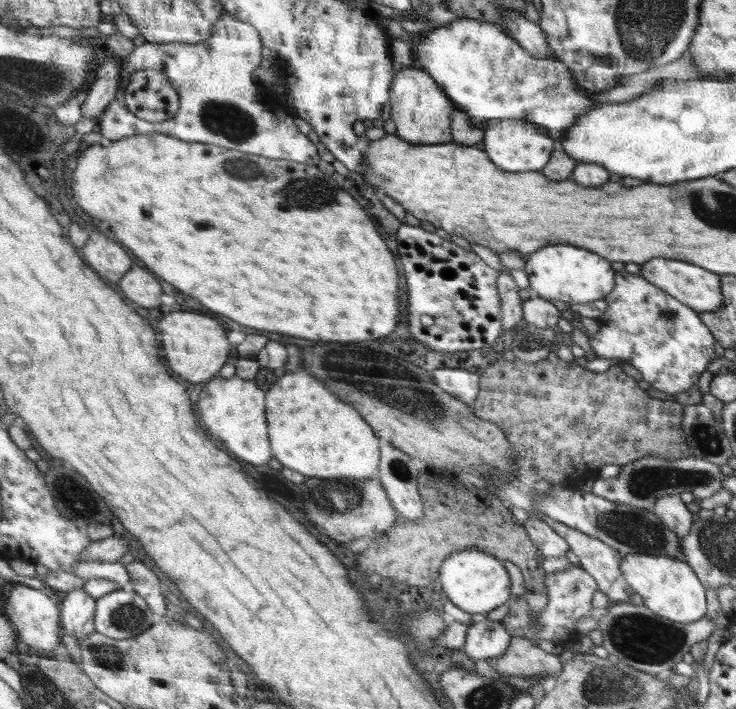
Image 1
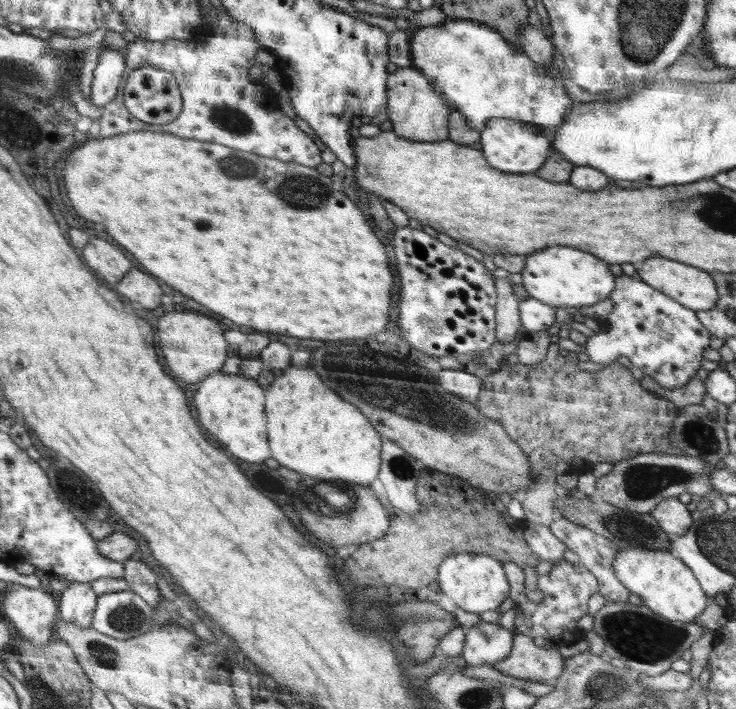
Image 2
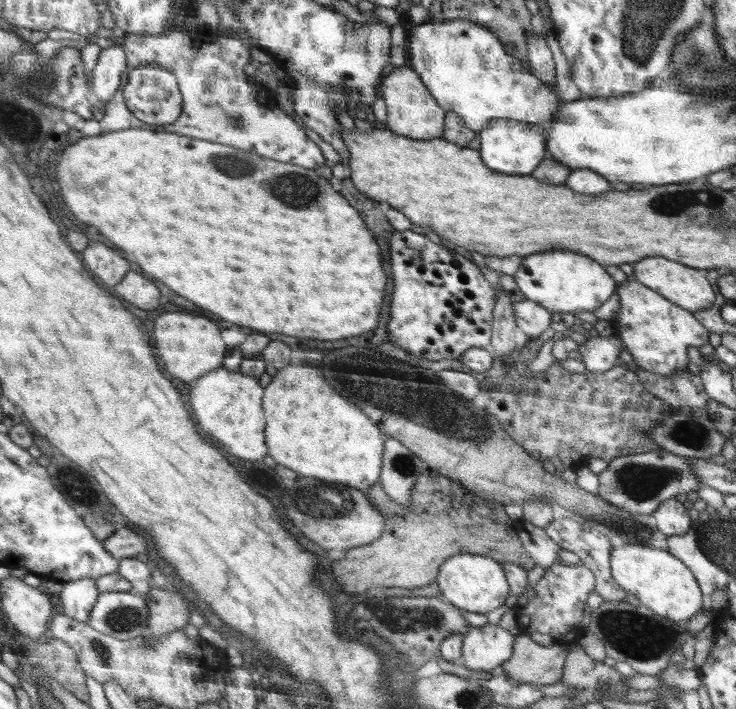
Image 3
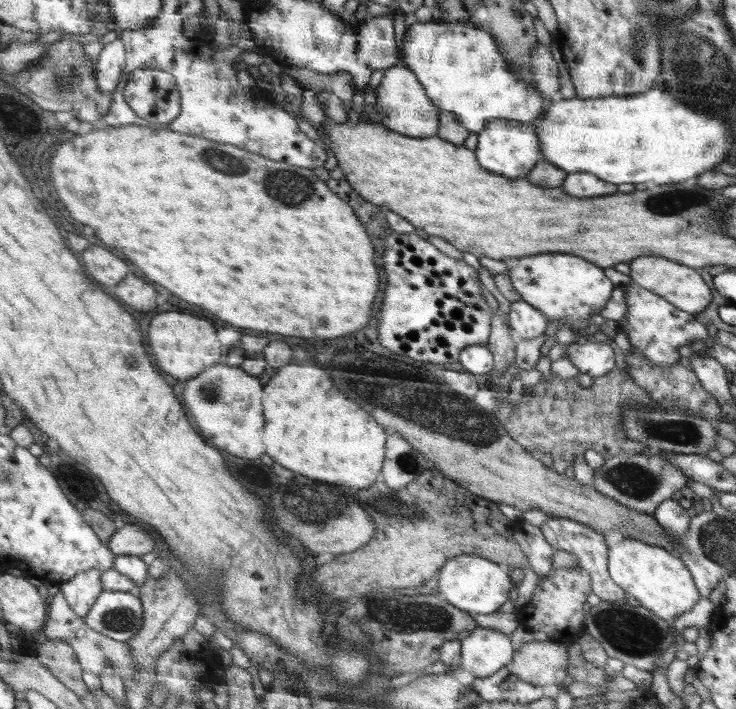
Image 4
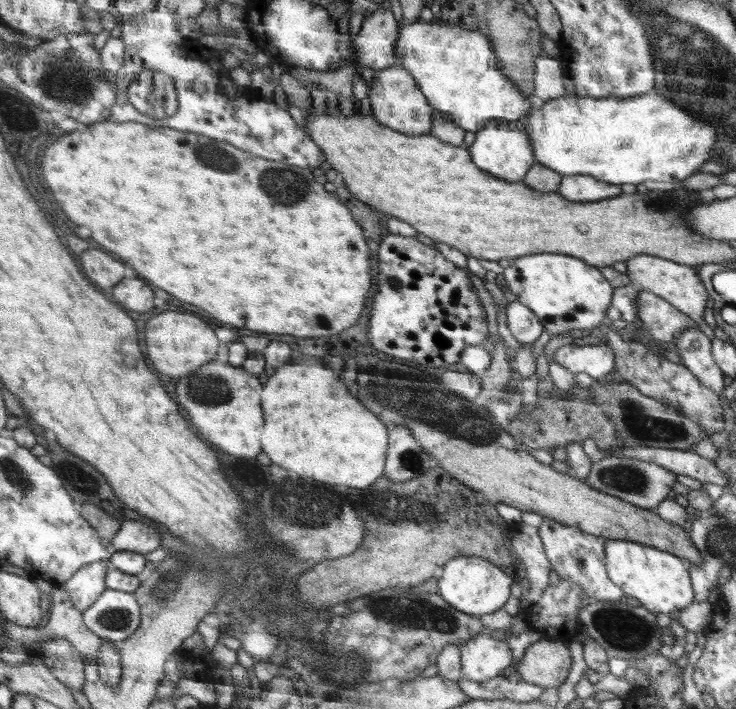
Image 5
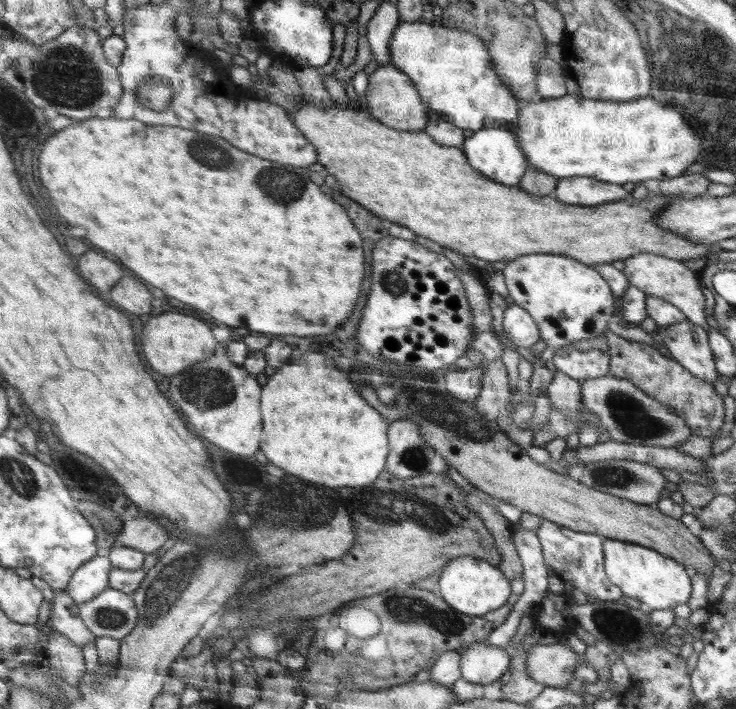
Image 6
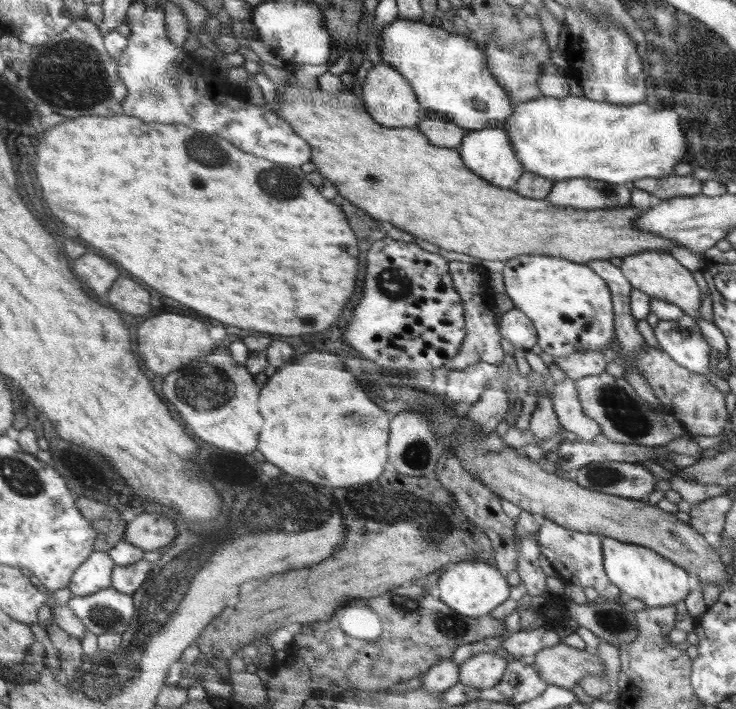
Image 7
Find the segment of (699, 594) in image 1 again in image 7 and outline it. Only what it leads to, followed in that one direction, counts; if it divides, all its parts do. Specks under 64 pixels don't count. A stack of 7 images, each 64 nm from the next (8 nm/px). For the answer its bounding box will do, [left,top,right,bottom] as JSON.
[602,537,691,607]

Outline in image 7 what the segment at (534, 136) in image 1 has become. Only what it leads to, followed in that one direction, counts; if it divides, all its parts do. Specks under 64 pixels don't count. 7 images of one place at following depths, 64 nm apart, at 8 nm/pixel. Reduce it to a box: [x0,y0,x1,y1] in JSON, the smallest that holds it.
[458,125,525,189]

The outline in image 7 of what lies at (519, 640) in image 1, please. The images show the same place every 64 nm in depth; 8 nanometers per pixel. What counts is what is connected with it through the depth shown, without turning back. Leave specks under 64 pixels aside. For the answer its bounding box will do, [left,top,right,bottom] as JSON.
[531,642,605,690]

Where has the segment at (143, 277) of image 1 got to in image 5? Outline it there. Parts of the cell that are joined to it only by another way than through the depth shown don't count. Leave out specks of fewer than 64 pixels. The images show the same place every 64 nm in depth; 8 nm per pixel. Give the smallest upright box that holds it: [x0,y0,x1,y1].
[112,278,154,312]

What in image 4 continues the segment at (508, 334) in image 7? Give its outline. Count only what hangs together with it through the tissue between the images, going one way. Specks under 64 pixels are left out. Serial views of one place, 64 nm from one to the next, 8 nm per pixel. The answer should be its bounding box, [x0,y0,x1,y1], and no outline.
[508,299,549,340]

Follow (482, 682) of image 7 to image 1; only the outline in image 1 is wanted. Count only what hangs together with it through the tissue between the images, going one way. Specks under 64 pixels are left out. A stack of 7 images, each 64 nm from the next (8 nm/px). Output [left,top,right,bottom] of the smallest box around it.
[463,619,512,661]

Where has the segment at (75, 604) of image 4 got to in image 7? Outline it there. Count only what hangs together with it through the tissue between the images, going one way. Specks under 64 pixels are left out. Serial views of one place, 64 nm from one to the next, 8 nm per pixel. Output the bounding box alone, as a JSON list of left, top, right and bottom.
[67,551,115,597]

